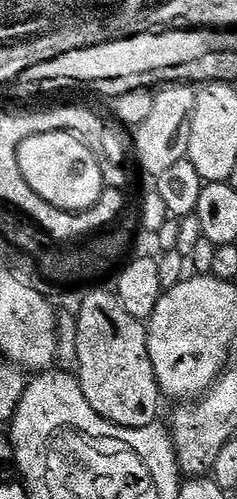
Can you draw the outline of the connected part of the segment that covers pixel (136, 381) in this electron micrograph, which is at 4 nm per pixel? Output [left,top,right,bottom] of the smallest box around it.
[75,292,162,428]

